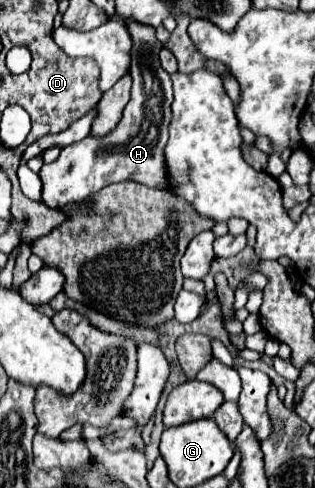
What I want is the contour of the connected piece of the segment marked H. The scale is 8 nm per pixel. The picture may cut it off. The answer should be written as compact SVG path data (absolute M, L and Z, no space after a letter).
M127 22L131 40L133 40L133 60L131 60L131 78L133 78L133 86L131 86L131 100L125 106L123 118L119 122L119 126L109 132L105 138L83 138L83 142L71 144L67 148L61 150L61 156L51 162L51 164L43 164L39 178L43 182L43 204L47 204L49 208L61 208L67 202L81 202L85 200L89 194L95 194L95 190L101 190L107 184L113 182L123 182L127 178L143 182L147 186L155 186L155 188L167 188L169 186L169 172L167 172L167 164L165 164L165 144L167 144L167 134L169 134L169 122L171 122L171 104L173 104L173 88L171 88L171 78L167 72L161 70L159 66L159 50L161 50L161 42L155 38L153 28L149 26L139 26L137 22Z

